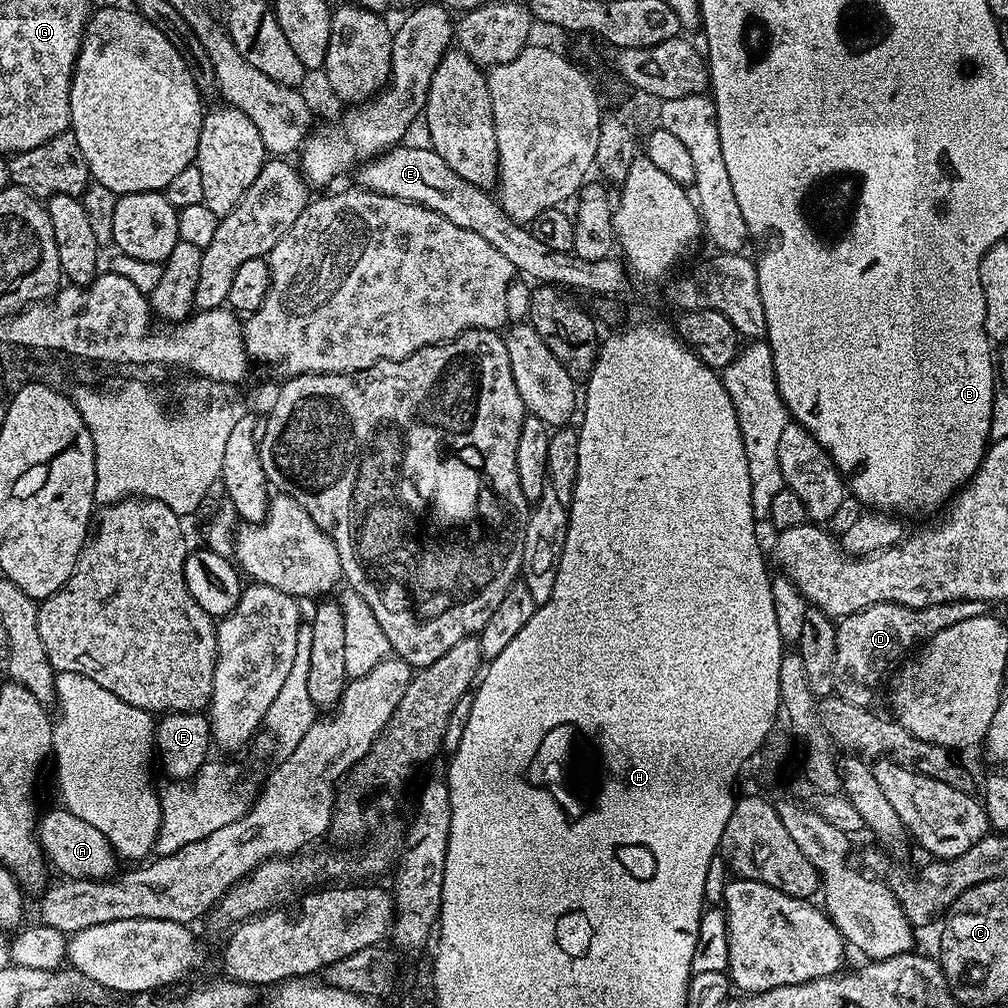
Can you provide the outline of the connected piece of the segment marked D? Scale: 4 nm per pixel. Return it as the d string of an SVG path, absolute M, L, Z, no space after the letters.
M983 600L942 602L938 606L925 608L882 602L866 606L849 616L839 617L832 683L835 695L850 702L850 706L868 708L876 696L876 687L883 682L884 675L891 670L892 664L899 665L913 649L923 645L929 636L946 630L946 626L954 626L954 622L962 622L966 618L978 618L985 615L985 612L986 604Z

